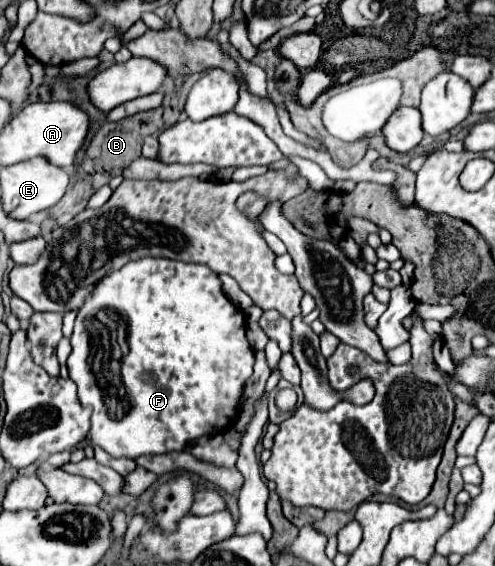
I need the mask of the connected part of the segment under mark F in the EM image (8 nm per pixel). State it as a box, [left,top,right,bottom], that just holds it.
[67,257,253,459]

